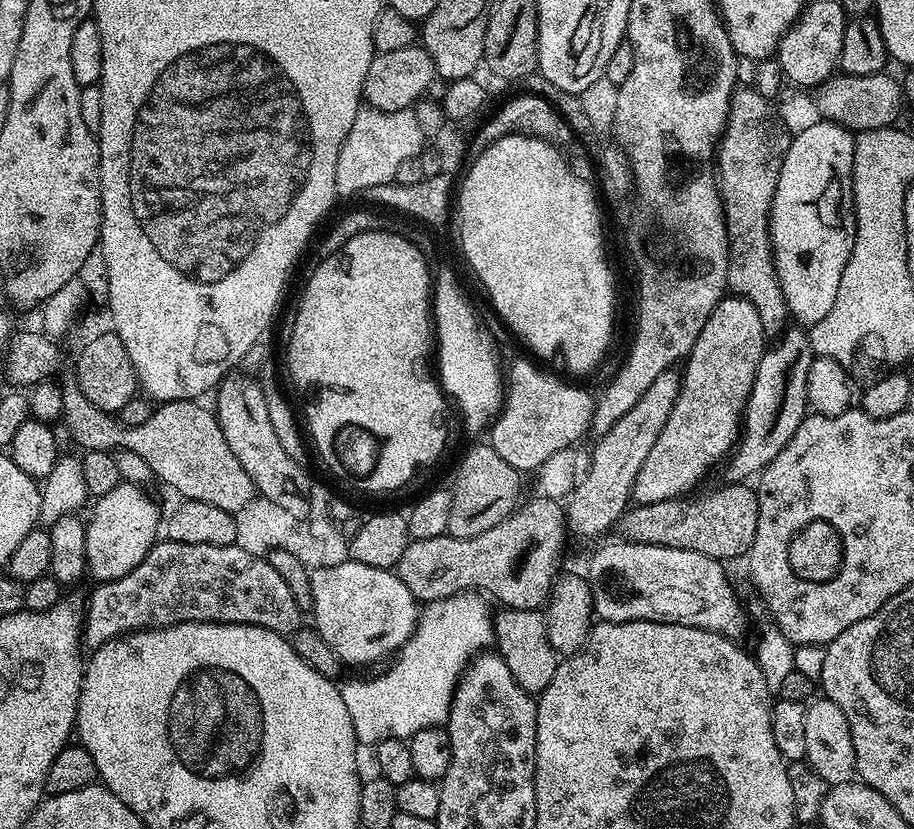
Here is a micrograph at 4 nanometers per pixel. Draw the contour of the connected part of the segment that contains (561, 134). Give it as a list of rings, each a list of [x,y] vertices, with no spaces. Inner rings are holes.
[[[516,94],[513,100],[508,100],[476,133],[470,136],[470,148],[473,153],[486,151],[494,142],[507,136],[529,136],[535,140],[546,142],[552,148],[557,148],[560,155],[570,166],[574,178],[591,181],[594,176],[594,160],[588,157],[585,141],[576,135],[576,131],[566,122],[566,118],[546,98],[531,94]]]

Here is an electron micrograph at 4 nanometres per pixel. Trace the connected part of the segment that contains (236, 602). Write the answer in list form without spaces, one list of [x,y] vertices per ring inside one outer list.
[[[164,538],[152,545],[144,561],[134,566],[130,574],[117,580],[105,580],[95,587],[82,620],[82,640],[92,650],[130,632],[195,620],[208,620],[211,624],[253,624],[281,634],[291,634],[302,624],[302,610],[298,602],[294,602],[294,594],[290,594],[286,582],[282,582],[282,577],[274,571],[274,566],[270,566],[264,556],[255,556],[237,543],[226,546],[183,544]]]

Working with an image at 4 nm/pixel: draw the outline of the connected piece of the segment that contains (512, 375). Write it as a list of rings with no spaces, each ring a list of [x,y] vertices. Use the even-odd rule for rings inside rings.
[[[516,360],[512,369],[506,372],[506,395],[503,397],[503,405],[491,425],[492,437],[490,443],[510,466],[514,466],[521,473],[531,473],[539,468],[540,464],[546,463],[552,455],[562,451],[564,448],[571,448],[579,445],[578,442],[584,435],[589,435],[592,427],[592,410],[594,407],[593,393],[586,389],[579,388],[576,384],[563,384],[556,376],[535,368],[528,360]]]

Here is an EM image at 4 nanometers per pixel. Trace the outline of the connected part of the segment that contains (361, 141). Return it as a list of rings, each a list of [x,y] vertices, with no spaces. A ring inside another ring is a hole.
[[[361,107],[354,118],[354,126],[350,126],[350,134],[346,134],[346,142],[342,142],[342,150],[338,154],[336,167],[337,197],[352,196],[355,192],[367,193],[370,186],[382,186],[393,183],[400,172],[400,167],[407,160],[412,160],[424,148],[426,135],[415,111],[398,110],[383,112],[377,108]]]

